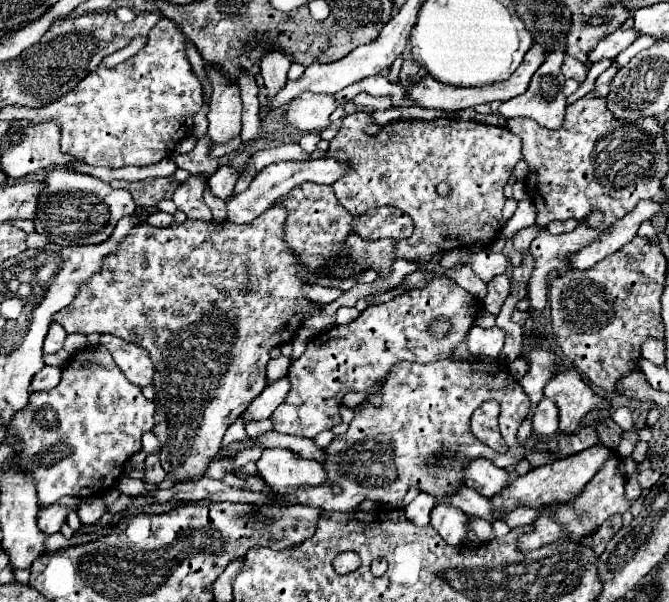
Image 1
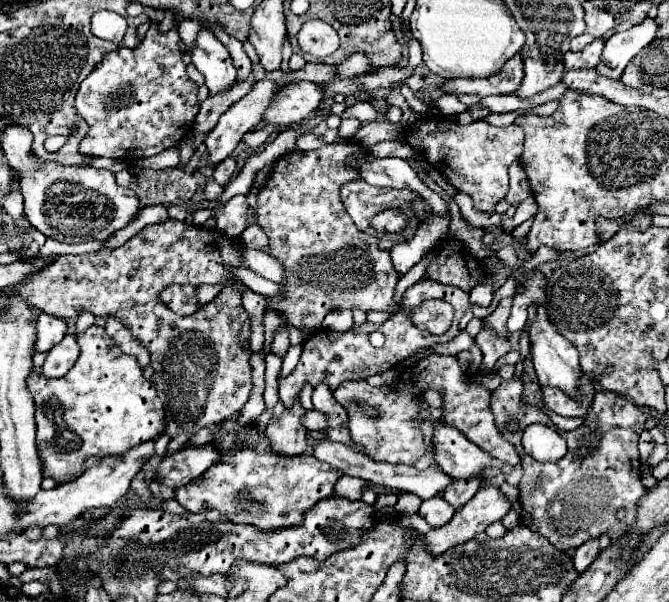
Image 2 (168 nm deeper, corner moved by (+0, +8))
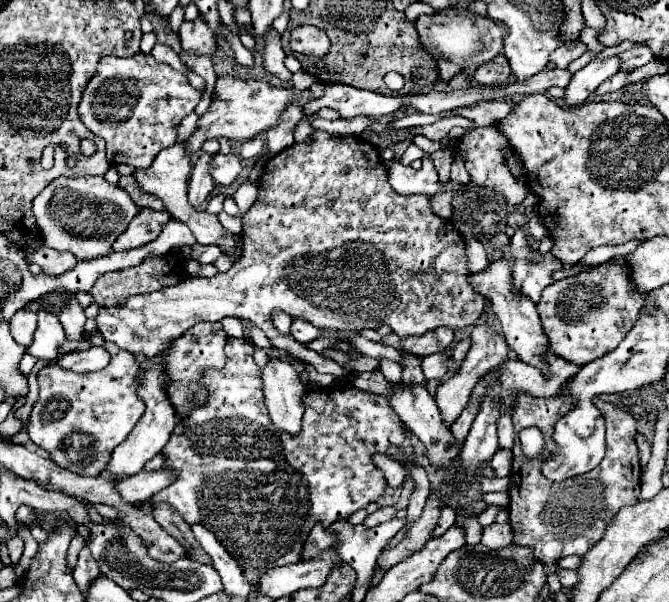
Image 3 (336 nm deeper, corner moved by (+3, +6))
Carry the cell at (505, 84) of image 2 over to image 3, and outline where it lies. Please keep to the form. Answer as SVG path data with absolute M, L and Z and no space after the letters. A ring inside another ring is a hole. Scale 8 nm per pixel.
M504 54L496 56L494 60L490 60L488 64L482 64L482 68L478 68L474 72L474 82L478 86L486 86L486 88L494 88L494 86L502 86L510 80L512 72L510 72L510 64L506 60Z

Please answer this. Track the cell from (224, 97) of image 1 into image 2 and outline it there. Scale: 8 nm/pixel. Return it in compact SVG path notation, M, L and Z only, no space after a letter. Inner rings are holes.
M207 26L199 30L197 40L191 46L191 64L205 76L211 94L219 94L235 82L237 72L231 64L229 52Z

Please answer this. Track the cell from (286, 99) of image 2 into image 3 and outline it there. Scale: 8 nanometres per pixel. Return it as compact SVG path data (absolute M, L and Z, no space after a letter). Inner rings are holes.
M298 70L292 76L292 84L288 88L276 88L276 86L270 86L270 84L258 82L258 80L240 80L240 78L232 78L232 76L220 76L216 80L216 88L214 88L216 100L210 104L208 112L198 120L198 128L188 140L188 152L190 154L198 152L202 142L208 138L224 136L228 140L250 140L250 138L258 136L260 132L276 126L278 120L282 118L284 110L292 102L296 102L302 96L302 92L308 90L314 82L316 82L316 78L312 74L308 74L306 70Z

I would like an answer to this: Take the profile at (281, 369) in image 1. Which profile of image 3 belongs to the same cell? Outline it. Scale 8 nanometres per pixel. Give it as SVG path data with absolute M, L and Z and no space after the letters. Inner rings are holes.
M274 312L272 322L274 322L274 328L276 328L280 334L290 334L292 318L290 318L286 312Z

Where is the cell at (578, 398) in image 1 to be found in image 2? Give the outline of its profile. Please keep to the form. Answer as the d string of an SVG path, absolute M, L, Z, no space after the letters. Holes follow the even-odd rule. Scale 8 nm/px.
M537 306L537 314L529 324L527 336L529 336L529 346L531 346L529 352L531 352L531 360L533 360L539 384L557 386L557 388L565 390L569 396L575 396L577 386L579 386L579 376L581 376L577 348L573 344L569 344L561 334L557 334L553 324L547 320L547 312L543 306Z

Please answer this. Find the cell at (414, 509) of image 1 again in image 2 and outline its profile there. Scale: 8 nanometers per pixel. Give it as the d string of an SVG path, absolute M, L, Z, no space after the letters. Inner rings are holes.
M429 498L429 500L423 500L421 508L419 508L419 516L431 526L431 528L439 528L439 526L445 526L455 514L455 508L449 506L449 502L445 502L443 498Z

